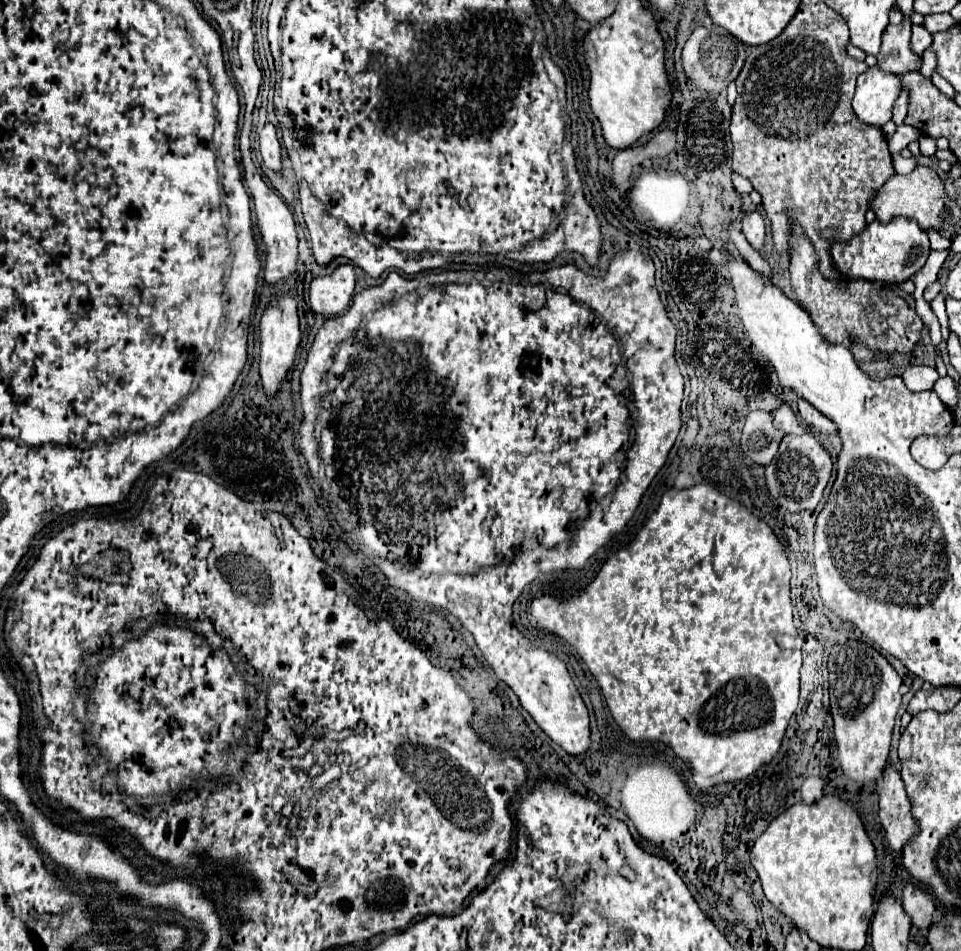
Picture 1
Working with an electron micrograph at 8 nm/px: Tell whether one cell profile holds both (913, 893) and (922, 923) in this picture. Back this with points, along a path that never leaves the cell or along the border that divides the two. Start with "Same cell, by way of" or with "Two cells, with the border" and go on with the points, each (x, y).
Same cell, by way of (923, 906)

